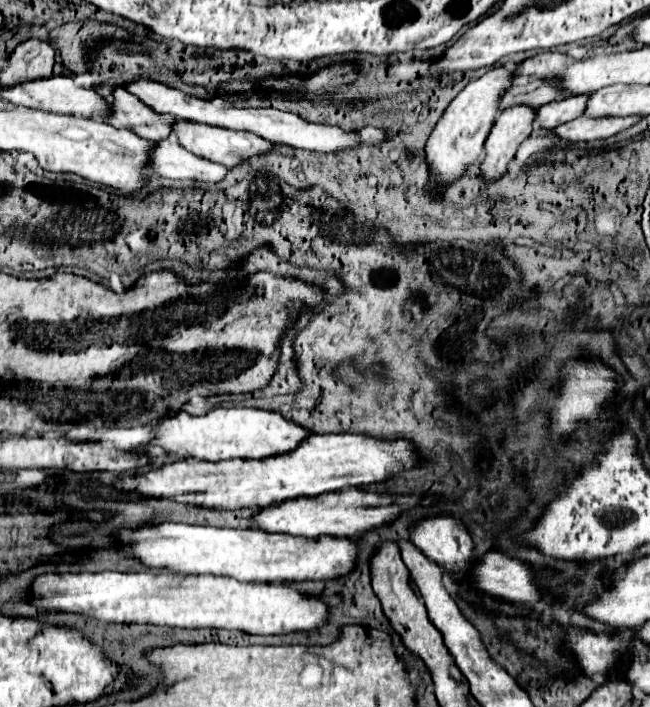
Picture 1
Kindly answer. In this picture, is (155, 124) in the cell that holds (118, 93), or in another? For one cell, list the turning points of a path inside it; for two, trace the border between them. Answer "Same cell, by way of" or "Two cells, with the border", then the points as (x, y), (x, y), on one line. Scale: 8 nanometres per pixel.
Same cell, by way of (134, 113), (155, 123)

